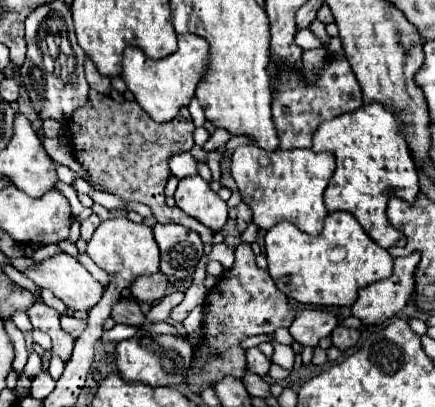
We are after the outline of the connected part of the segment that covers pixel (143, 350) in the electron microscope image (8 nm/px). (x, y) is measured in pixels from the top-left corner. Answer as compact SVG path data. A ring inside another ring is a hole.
M138 329L134 337L124 339L116 345L116 365L120 375L126 381L146 383L150 387L180 385L186 379L190 359L192 359L192 345L188 343L186 337L180 339L174 335L154 335L144 329Z

